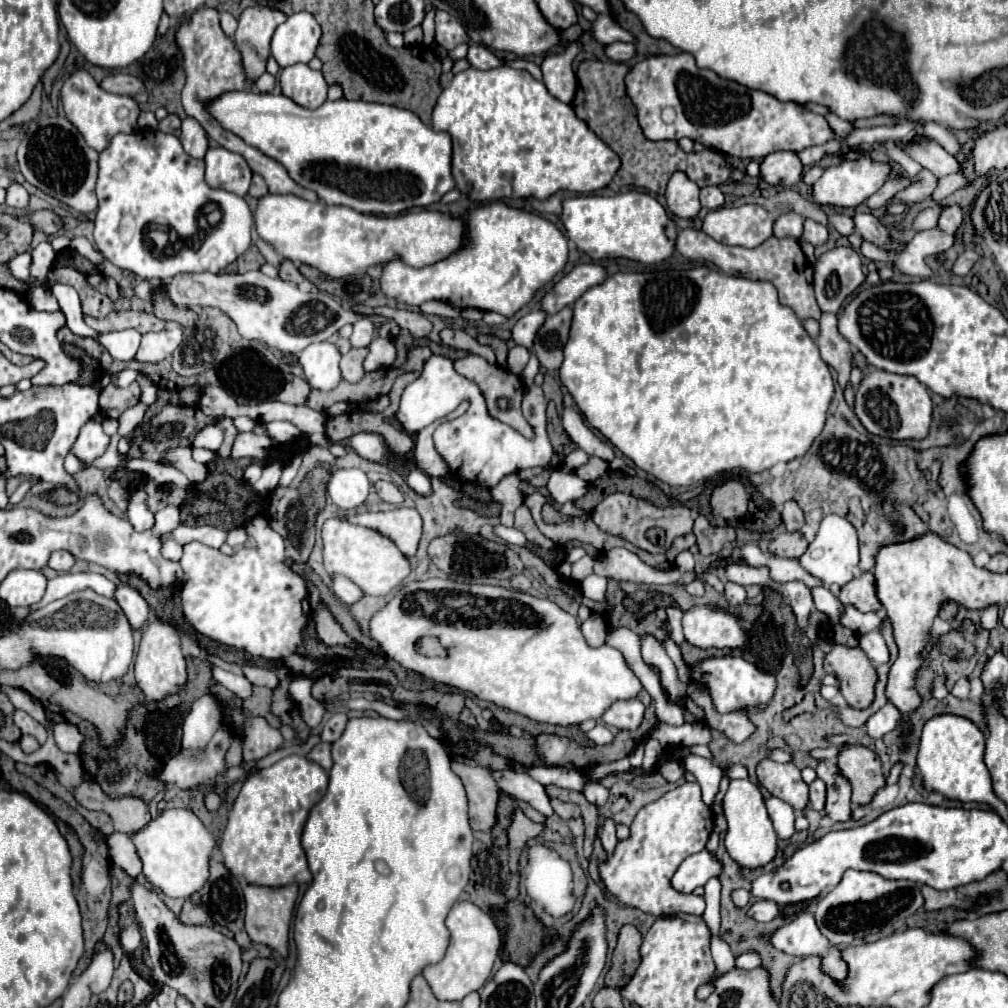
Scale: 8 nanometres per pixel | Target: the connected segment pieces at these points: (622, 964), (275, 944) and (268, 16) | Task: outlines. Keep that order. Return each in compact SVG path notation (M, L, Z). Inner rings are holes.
M630 924L622 926L618 934L618 944L612 952L612 964L604 978L606 986L624 988L628 984L628 980L634 976L640 964L640 946L642 946L640 932Z
M288 884L280 888L270 886L244 886L244 900L246 900L246 932L254 942L270 946L282 958L288 956L288 932L290 932L290 918L294 910L294 902L298 896L298 884Z
M250 6L246 8L240 18L238 18L238 30L234 34L234 42L238 46L238 50L242 52L242 62L244 68L248 72L248 82L252 84L260 74L266 72L266 60L270 56L270 40L272 34L276 30L276 26L280 26L288 16L284 12L278 12L274 8L266 8L266 6Z

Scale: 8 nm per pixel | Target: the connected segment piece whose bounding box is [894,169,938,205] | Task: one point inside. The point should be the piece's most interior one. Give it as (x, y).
(924, 183)

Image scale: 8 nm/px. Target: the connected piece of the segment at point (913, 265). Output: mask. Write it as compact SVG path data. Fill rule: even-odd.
M932 228L932 230L924 230L918 232L904 248L902 252L890 252L890 250L880 250L874 244L862 240L860 252L876 262L882 264L894 264L898 272L908 274L908 276L916 276L916 278L930 278L934 272L926 266L926 262L922 258L944 252L950 244L954 242L954 236L942 232L940 228Z

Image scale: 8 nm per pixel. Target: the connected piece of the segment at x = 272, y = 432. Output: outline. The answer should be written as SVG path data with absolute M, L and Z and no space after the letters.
M266 422L264 428L272 442L286 442L298 436L298 430L290 422Z

